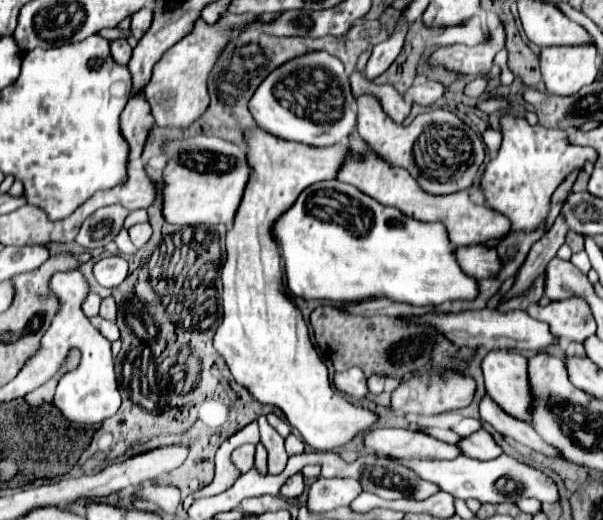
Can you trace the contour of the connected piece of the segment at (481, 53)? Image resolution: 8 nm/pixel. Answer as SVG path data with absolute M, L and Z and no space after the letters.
M498 26L486 44L480 46L464 46L464 44L452 44L452 46L442 46L436 50L430 58L432 64L446 66L448 70L460 72L464 76L478 76L486 74L492 66L492 58L496 52L504 48L504 28Z

